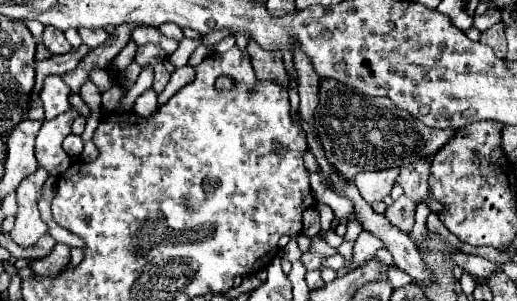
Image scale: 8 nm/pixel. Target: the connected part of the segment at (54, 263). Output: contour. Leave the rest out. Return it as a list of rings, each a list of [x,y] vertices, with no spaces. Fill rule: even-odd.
[[[56,244],[52,254],[30,262],[30,268],[40,276],[58,276],[70,262],[70,248],[66,244]]]

